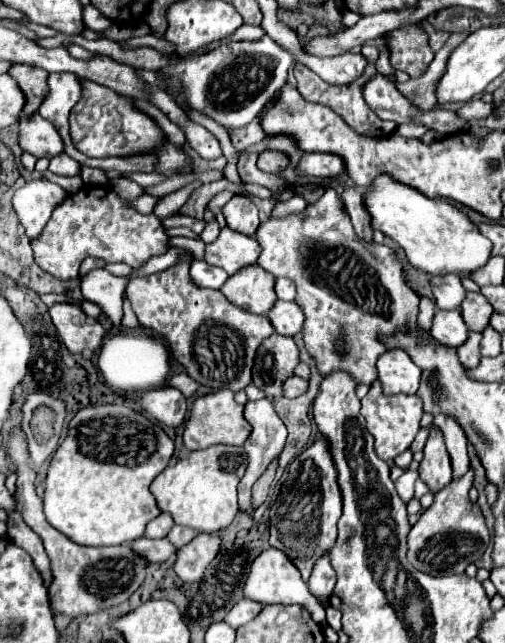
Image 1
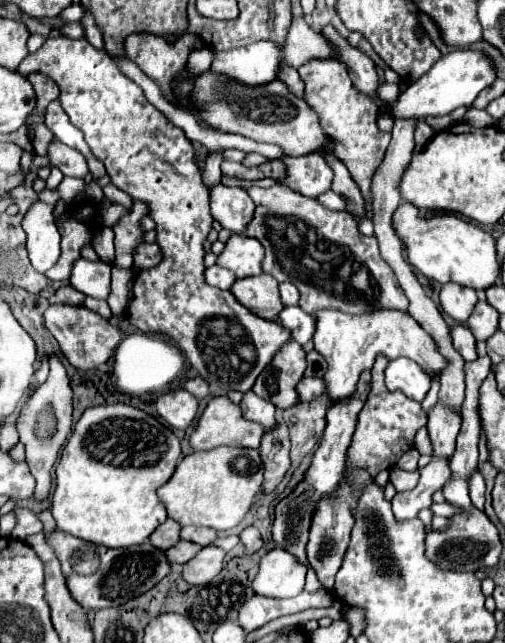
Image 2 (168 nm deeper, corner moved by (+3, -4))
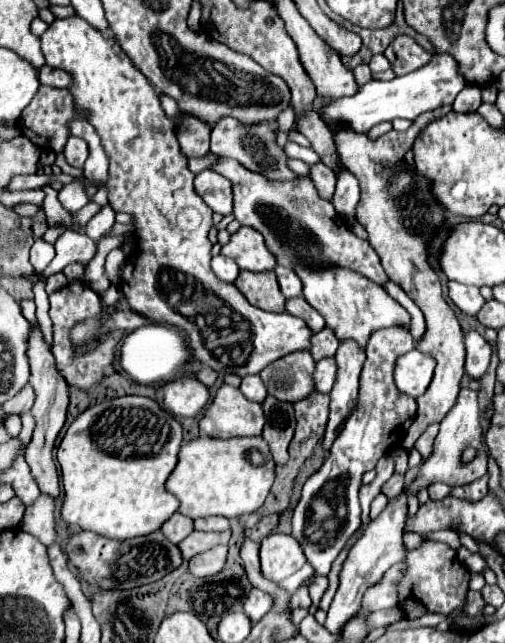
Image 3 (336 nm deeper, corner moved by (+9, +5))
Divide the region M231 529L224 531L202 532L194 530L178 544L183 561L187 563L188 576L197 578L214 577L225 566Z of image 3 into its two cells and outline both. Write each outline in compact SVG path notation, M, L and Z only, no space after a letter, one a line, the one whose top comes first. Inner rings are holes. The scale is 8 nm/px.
M231 529L224 531L202 532L194 530L178 544L183 561L186 562L216 545L228 545L231 538Z
M216 545L205 553L197 554L186 561L188 576L197 578L214 577L225 566L228 545Z

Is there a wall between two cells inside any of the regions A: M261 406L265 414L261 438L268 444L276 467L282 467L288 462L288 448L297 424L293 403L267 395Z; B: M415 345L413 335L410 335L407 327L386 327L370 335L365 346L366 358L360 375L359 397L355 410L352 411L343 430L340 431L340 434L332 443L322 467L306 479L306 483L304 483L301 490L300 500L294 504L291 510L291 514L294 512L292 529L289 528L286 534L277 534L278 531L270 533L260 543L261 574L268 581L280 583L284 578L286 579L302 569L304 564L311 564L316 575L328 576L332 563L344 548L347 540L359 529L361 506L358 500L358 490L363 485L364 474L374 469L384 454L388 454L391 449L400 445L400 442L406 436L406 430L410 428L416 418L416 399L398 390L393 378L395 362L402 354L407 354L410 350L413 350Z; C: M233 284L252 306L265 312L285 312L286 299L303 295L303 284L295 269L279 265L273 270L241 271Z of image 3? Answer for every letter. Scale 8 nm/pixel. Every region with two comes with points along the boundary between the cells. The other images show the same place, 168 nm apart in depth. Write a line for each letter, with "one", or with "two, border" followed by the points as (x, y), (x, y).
A: one
B: two, border (289, 531), (305, 555), (307, 563)
C: two, border (273, 268), (279, 290), (286, 298)

